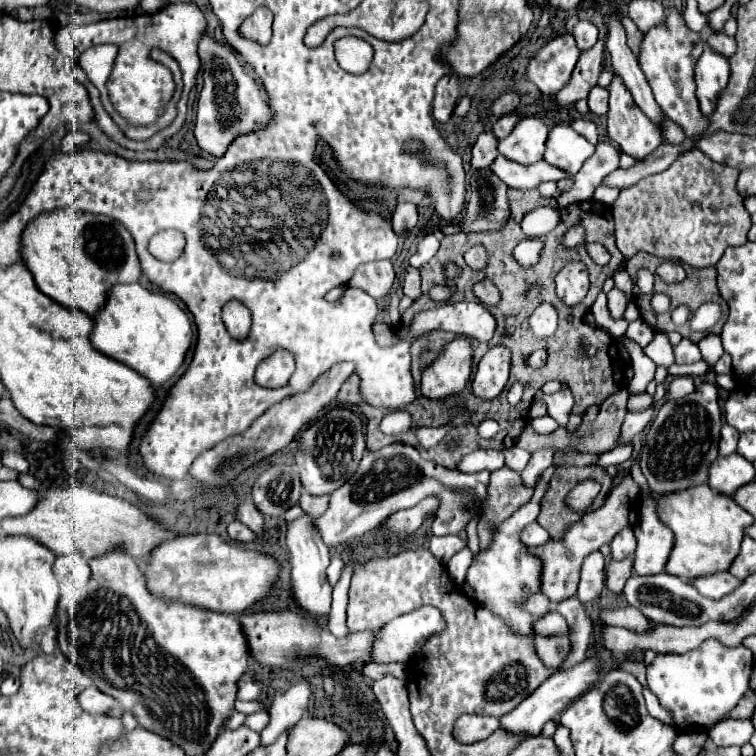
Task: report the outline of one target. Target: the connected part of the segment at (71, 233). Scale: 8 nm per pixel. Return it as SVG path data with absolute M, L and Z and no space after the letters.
M64 207L36 215L36 219L32 219L22 233L20 255L24 265L32 273L36 287L46 297L63 307L72 307L88 315L94 315L104 305L104 295L108 293L108 287L116 283L134 283L140 279L140 263L134 249L134 239L128 233L128 229L112 217L78 211L74 207Z

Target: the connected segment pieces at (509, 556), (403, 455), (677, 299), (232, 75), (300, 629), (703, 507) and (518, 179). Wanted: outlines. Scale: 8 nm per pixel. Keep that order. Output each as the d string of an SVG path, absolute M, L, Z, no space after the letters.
M548 467L544 471L544 475L538 479L534 497L528 501L528 505L522 505L516 513L512 513L508 519L504 519L504 523L496 523L496 535L492 535L492 543L488 545L488 549L484 553L480 553L472 561L472 567L468 569L468 575L466 575L466 581L476 591L478 603L482 607L488 607L488 611L498 615L500 619L504 619L504 623L508 625L508 629L514 635L520 635L520 637L526 637L532 641L538 637L538 633L534 631L534 617L524 609L524 603L534 593L540 591L542 563L540 563L540 557L532 555L530 547L520 541L520 533L528 523L532 523L538 517L540 499L546 493L552 473L554 473L554 467Z
M394 443L388 447L382 447L378 451L366 451L358 471L346 481L340 489L336 489L330 495L330 505L326 513L318 519L316 531L320 531L320 539L328 547L338 547L350 539L362 537L364 533L376 529L386 517L392 513L410 507L410 503L418 503L426 497L438 497L440 499L440 489L452 489L454 493L462 495L466 501L462 505L466 513L466 523L472 517L480 517L484 499L488 497L488 471L480 473L464 473L460 469L444 469L444 467L426 461L420 457L418 449L412 445L404 443Z
M686 267L686 279L678 285L664 285L660 279L654 283L654 291L662 291L672 297L672 309L678 305L688 305L696 311L706 301L722 303L716 287L716 269L692 269Z
M208 35L200 41L200 53L204 55L204 87L198 99L198 115L194 135L198 145L212 157L222 157L228 145L246 133L258 131L272 121L272 109L266 91L244 71L236 55L224 43L216 43Z
M284 611L284 613L246 613L240 617L244 627L244 635L252 649L256 661L282 667L292 663L296 657L314 655L328 659L332 665L340 667L352 666L358 674L366 663L372 661L372 643L376 643L378 631L364 631L360 635L346 635L344 639L336 639L328 629L318 627L316 617L304 611Z
M706 483L658 495L656 515L674 533L674 547L666 563L666 573L682 579L726 571L740 551L744 527L752 523L752 515L746 513L730 495L720 495Z
M498 155L490 169L512 189L534 189L542 181L560 181L560 179L570 177L566 171L552 167L546 161L520 165L516 161L506 159L504 155Z

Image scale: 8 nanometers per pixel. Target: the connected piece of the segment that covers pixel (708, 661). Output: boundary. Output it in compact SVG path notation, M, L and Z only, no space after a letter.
M706 639L700 647L682 655L656 655L654 661L646 665L646 679L648 689L658 697L660 705L672 711L674 725L692 729L722 721L748 691L752 669L754 657L746 647L724 647L718 639Z

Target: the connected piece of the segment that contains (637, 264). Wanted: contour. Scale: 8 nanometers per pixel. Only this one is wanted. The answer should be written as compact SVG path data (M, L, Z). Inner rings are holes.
M636 253L636 255L628 261L628 269L626 269L626 271L628 271L630 277L634 277L638 269L646 267L646 269L654 271L662 261L664 261L664 259L658 259L658 257L654 257L654 255L650 255L650 253Z

